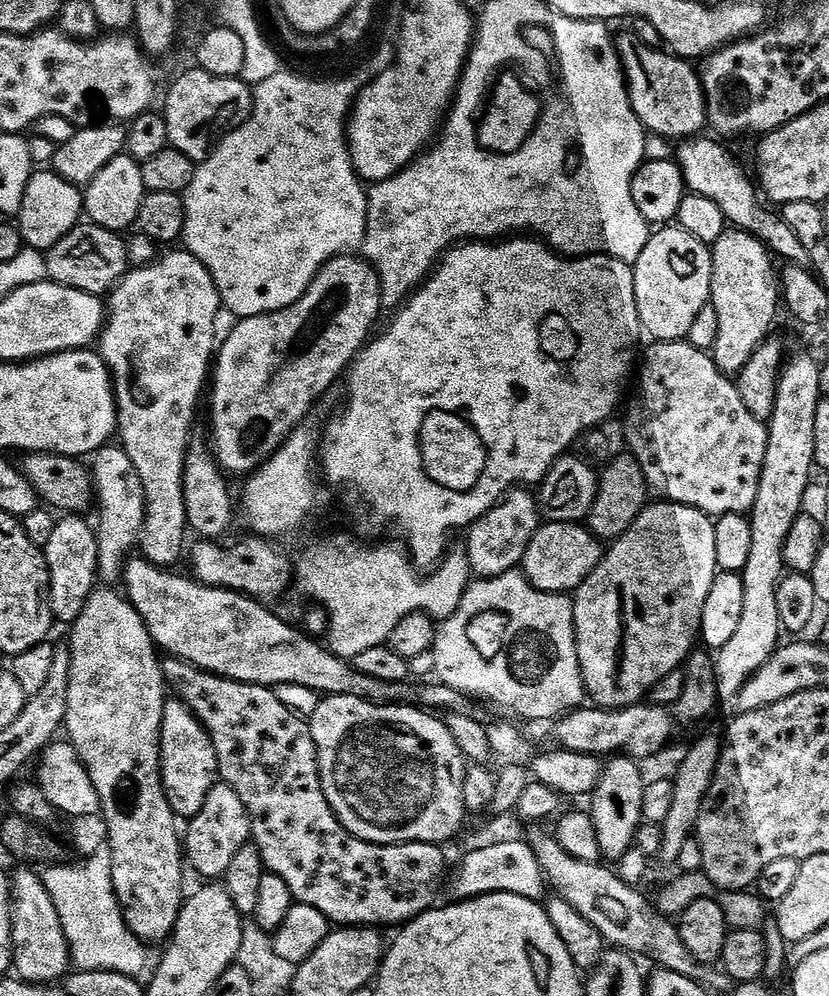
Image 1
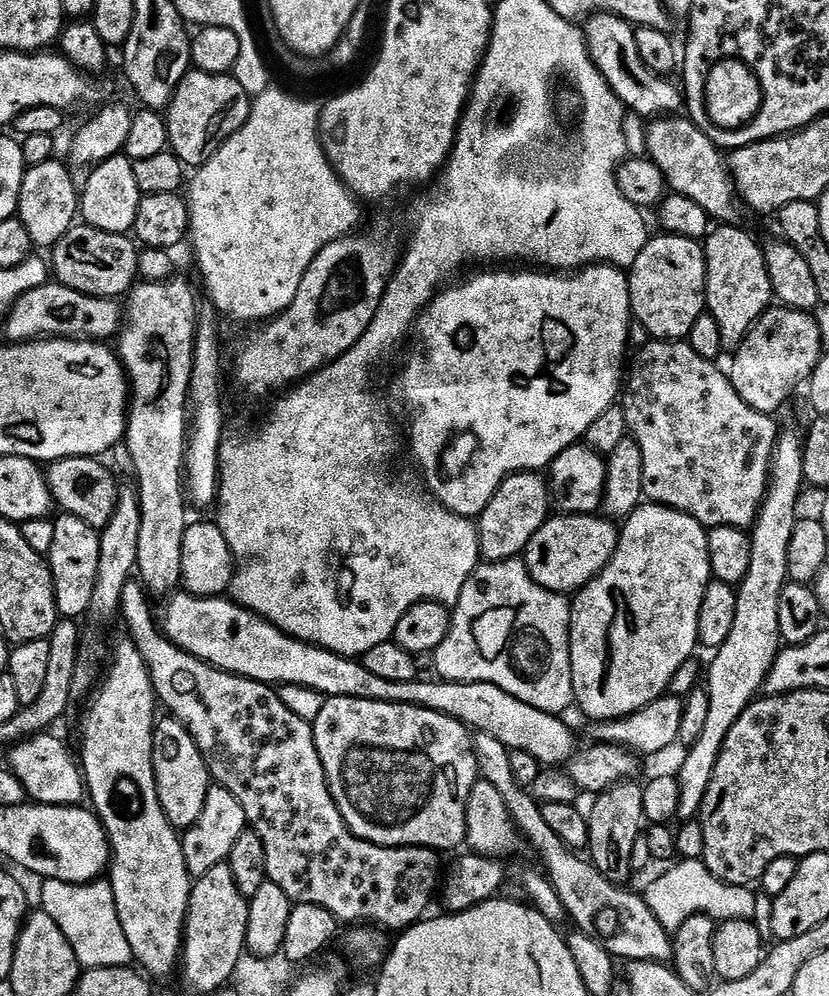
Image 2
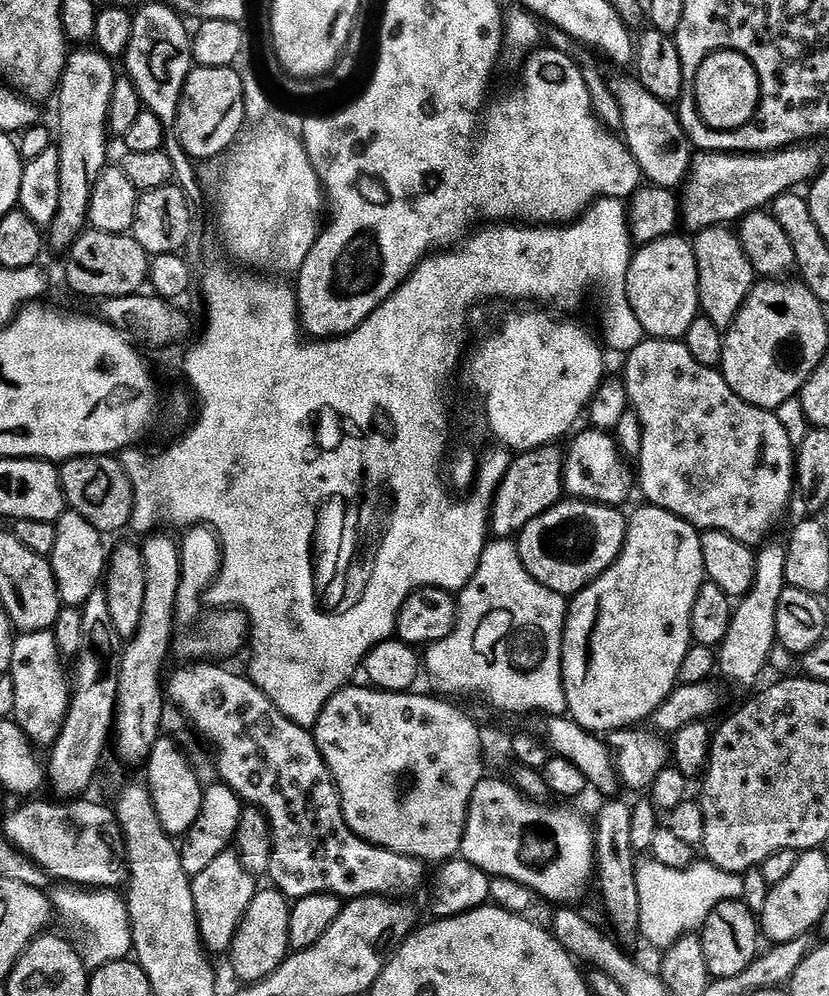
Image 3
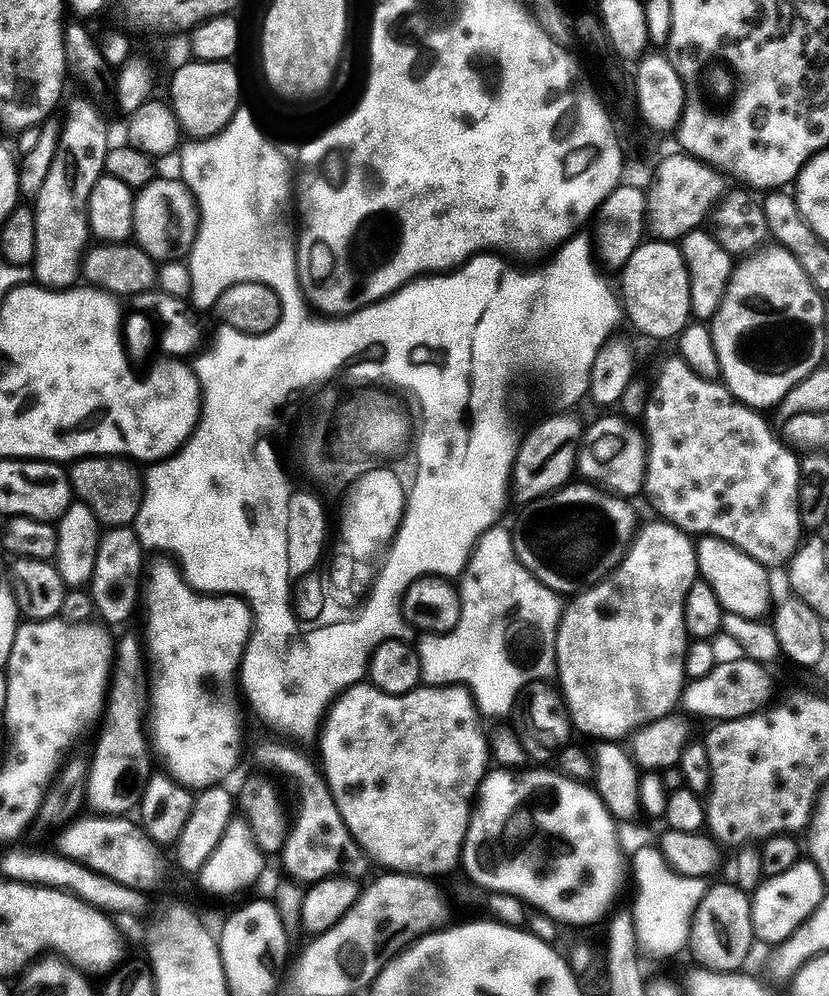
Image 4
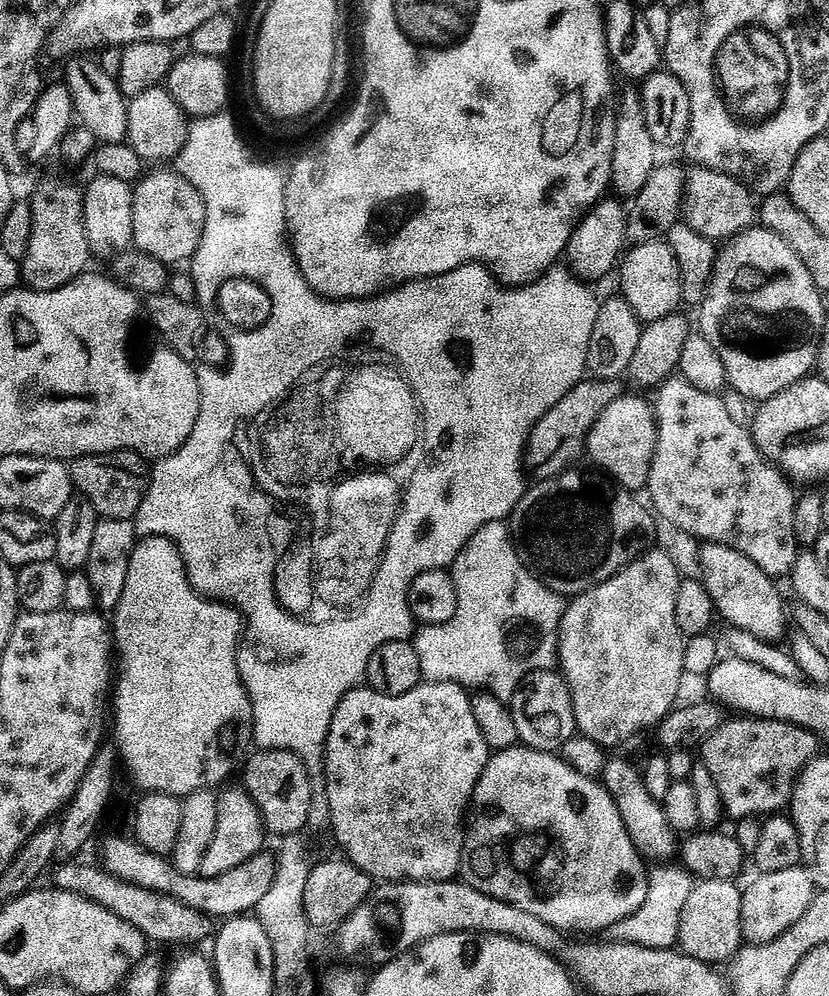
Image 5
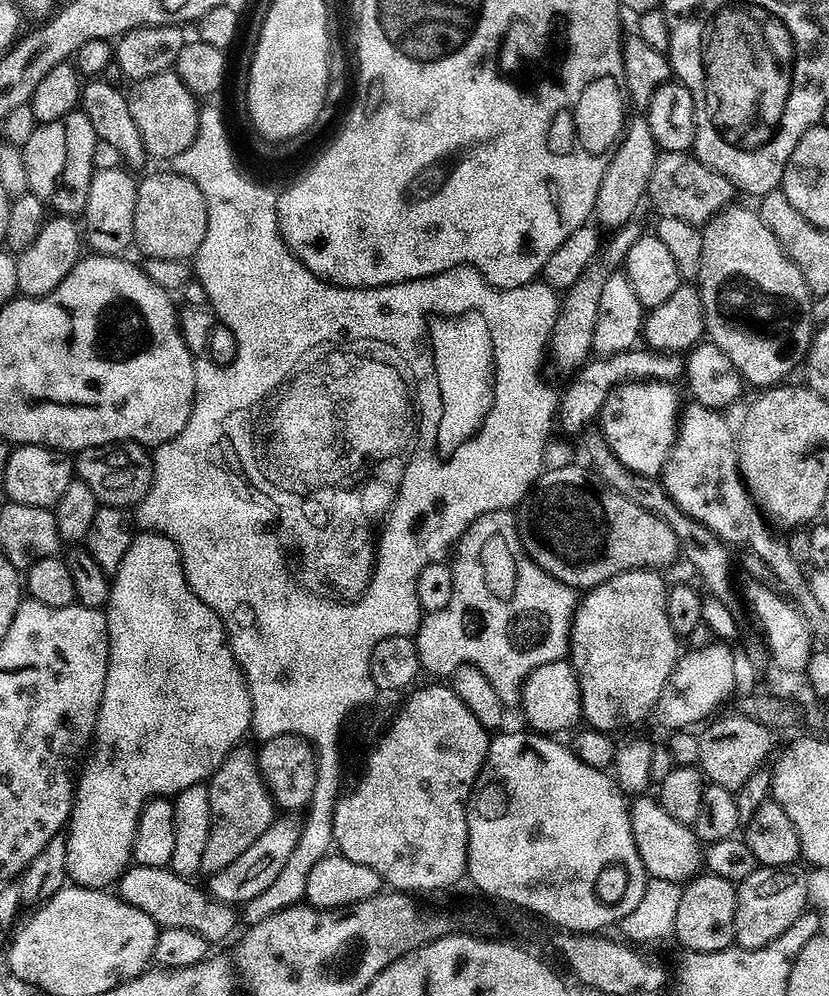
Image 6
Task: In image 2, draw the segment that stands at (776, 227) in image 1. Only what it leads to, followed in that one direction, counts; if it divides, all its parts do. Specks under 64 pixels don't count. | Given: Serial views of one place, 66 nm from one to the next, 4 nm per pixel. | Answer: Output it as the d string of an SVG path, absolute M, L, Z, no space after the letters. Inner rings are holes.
M672 114L649 123L651 125L646 132L649 159L658 166L667 187L675 195L694 199L717 223L739 225L743 221L744 208L721 149L694 120L682 117L680 114Z

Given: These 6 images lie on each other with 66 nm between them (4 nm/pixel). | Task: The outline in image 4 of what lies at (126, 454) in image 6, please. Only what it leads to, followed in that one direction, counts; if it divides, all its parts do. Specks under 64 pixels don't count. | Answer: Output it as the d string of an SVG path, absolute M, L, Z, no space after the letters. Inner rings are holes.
M90 456L75 461L70 468L72 495L81 504L85 504L96 515L105 529L126 528L136 523L136 515L142 499L142 476L136 473L137 465L124 458L109 458L106 456Z

